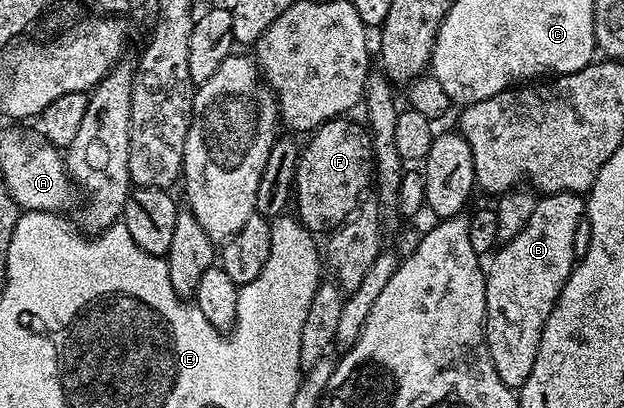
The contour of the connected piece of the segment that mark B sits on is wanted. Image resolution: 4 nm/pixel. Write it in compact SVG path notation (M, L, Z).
M570 192L545 194L537 197L534 213L526 228L514 236L514 240L503 243L491 255L492 267L486 270L486 312L484 313L484 339L490 352L490 360L494 360L494 368L502 384L511 390L519 391L522 384L530 377L534 369L534 356L538 356L538 344L542 340L542 328L546 328L546 320L550 320L550 312L556 306L558 296L572 275L572 268L578 261L576 250L576 233L582 230L586 218L586 202L581 195Z

